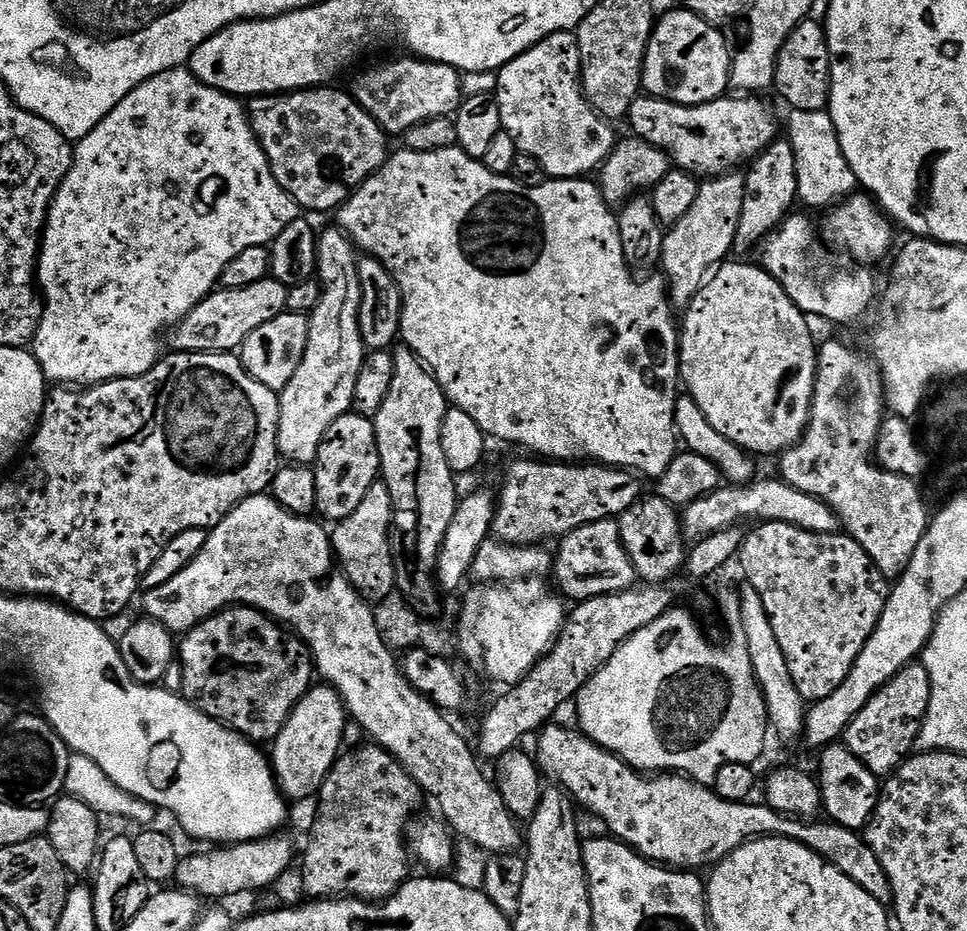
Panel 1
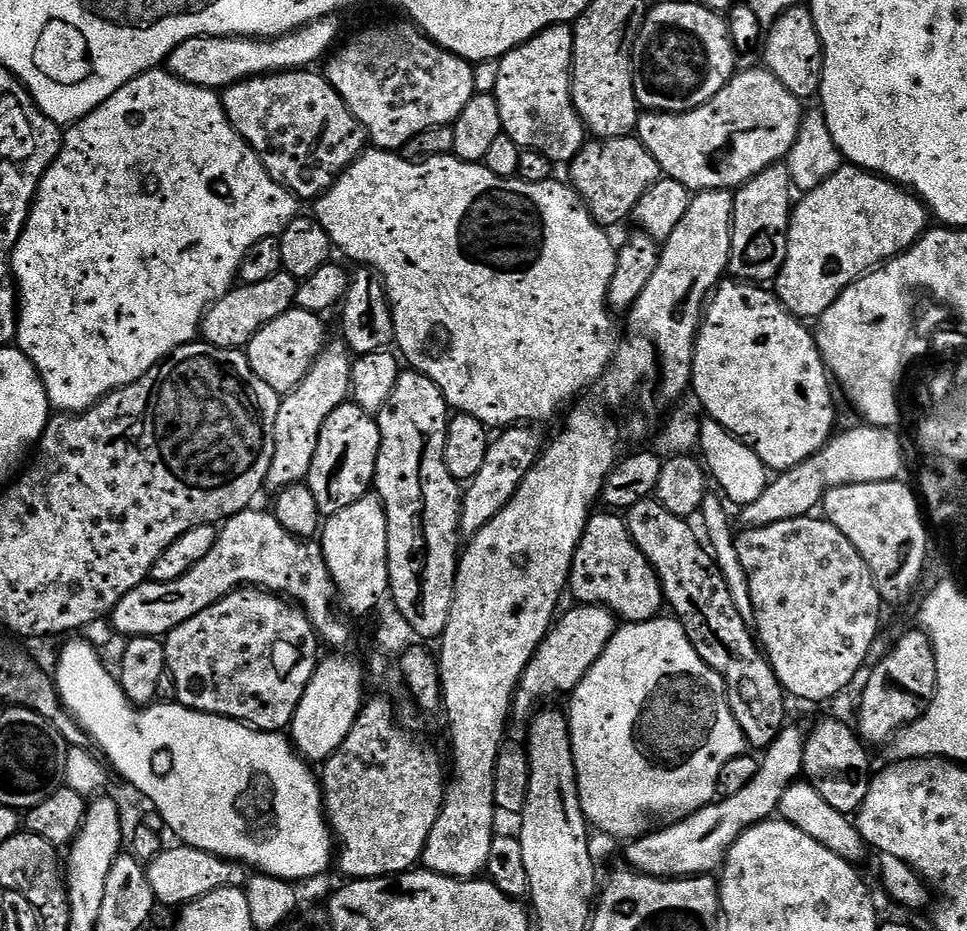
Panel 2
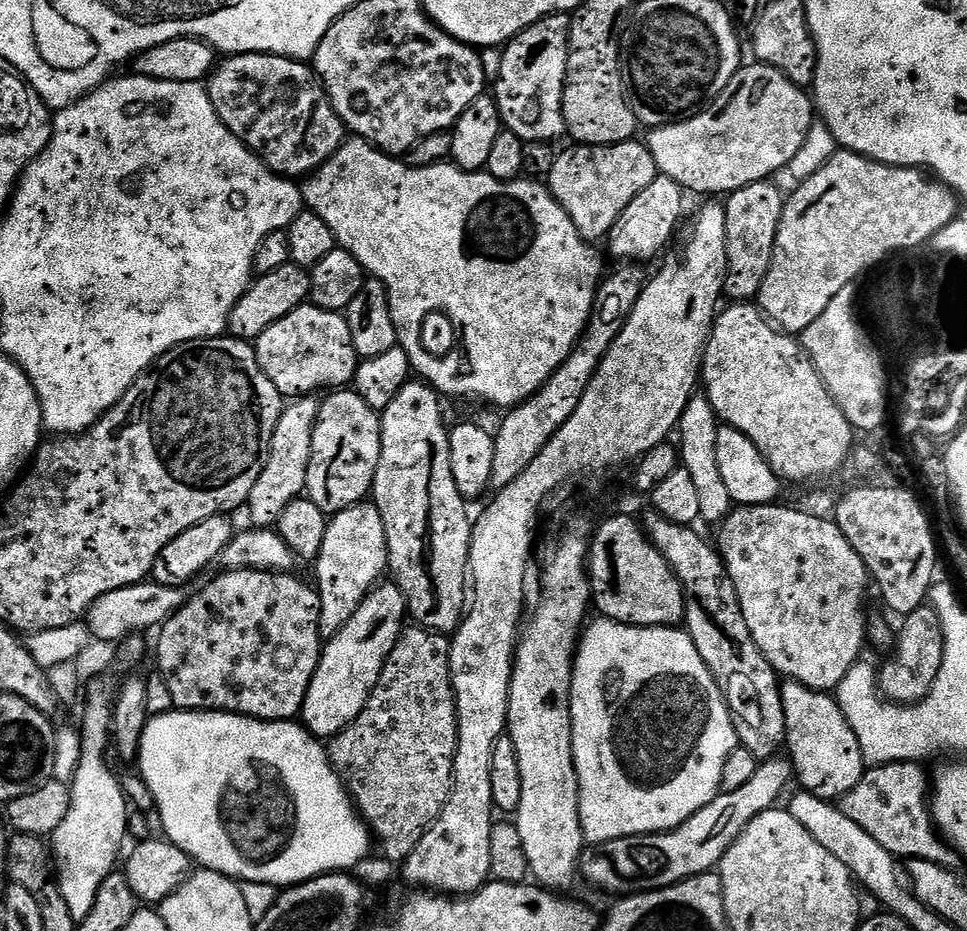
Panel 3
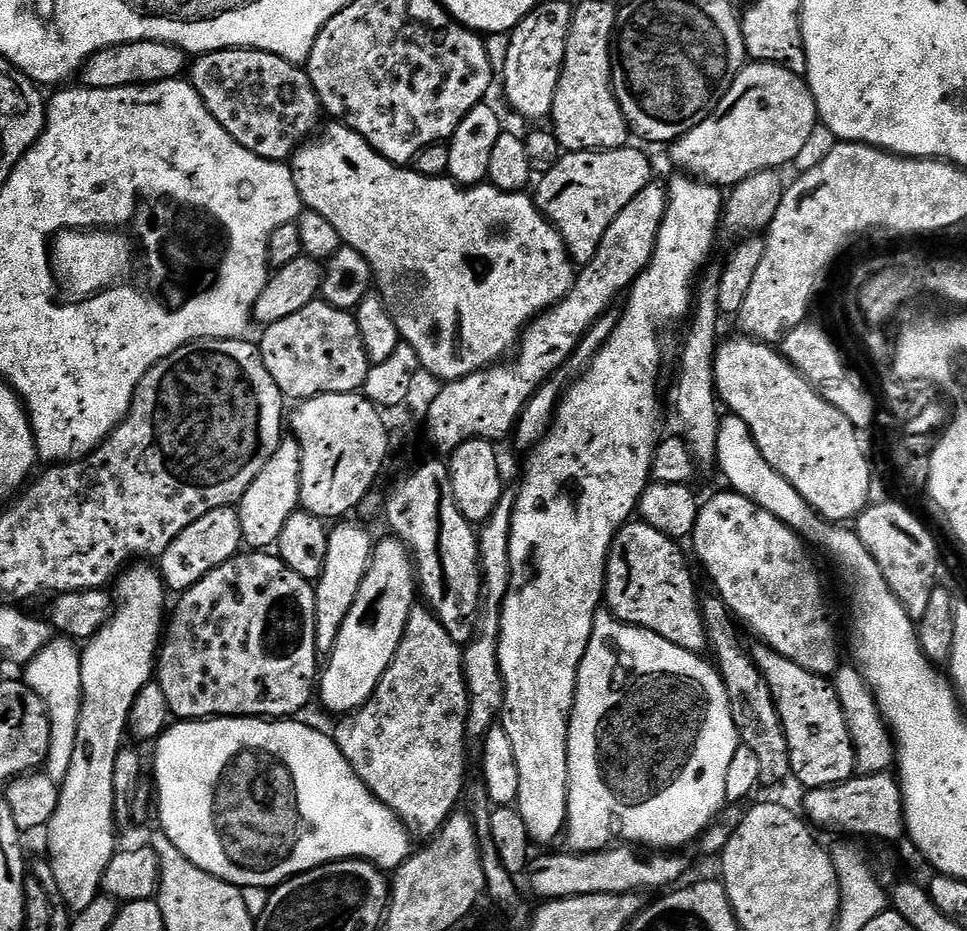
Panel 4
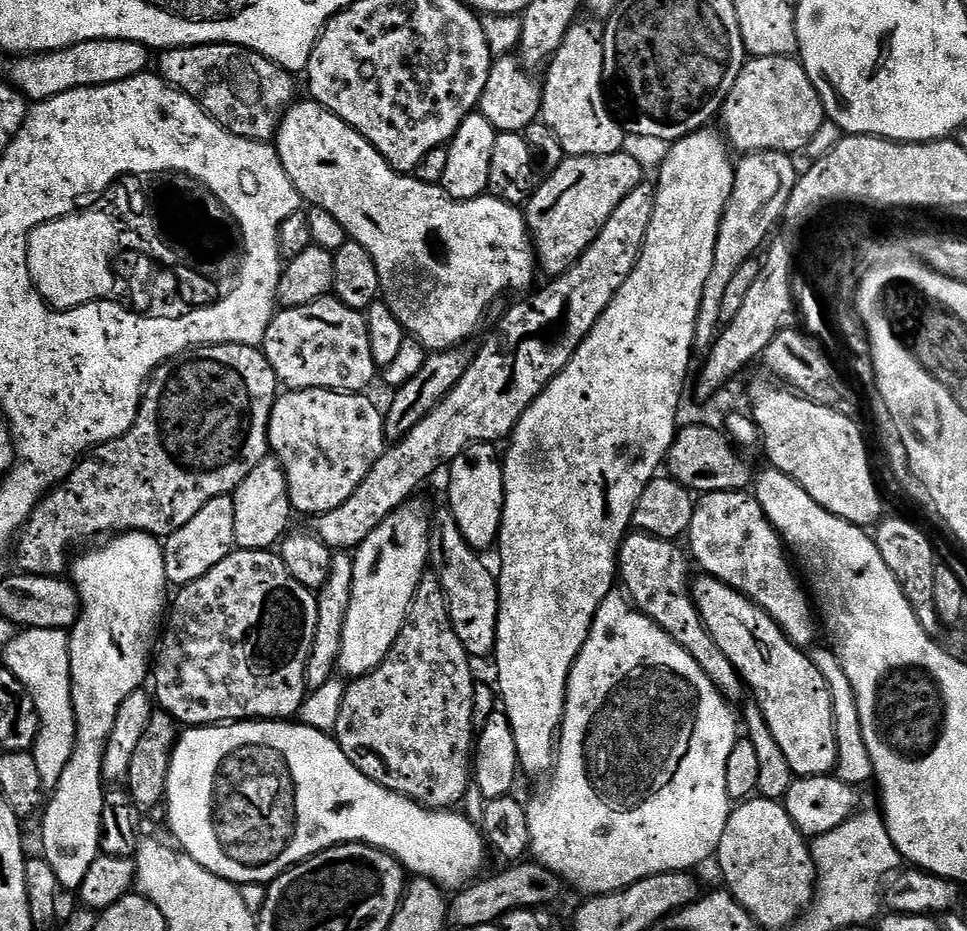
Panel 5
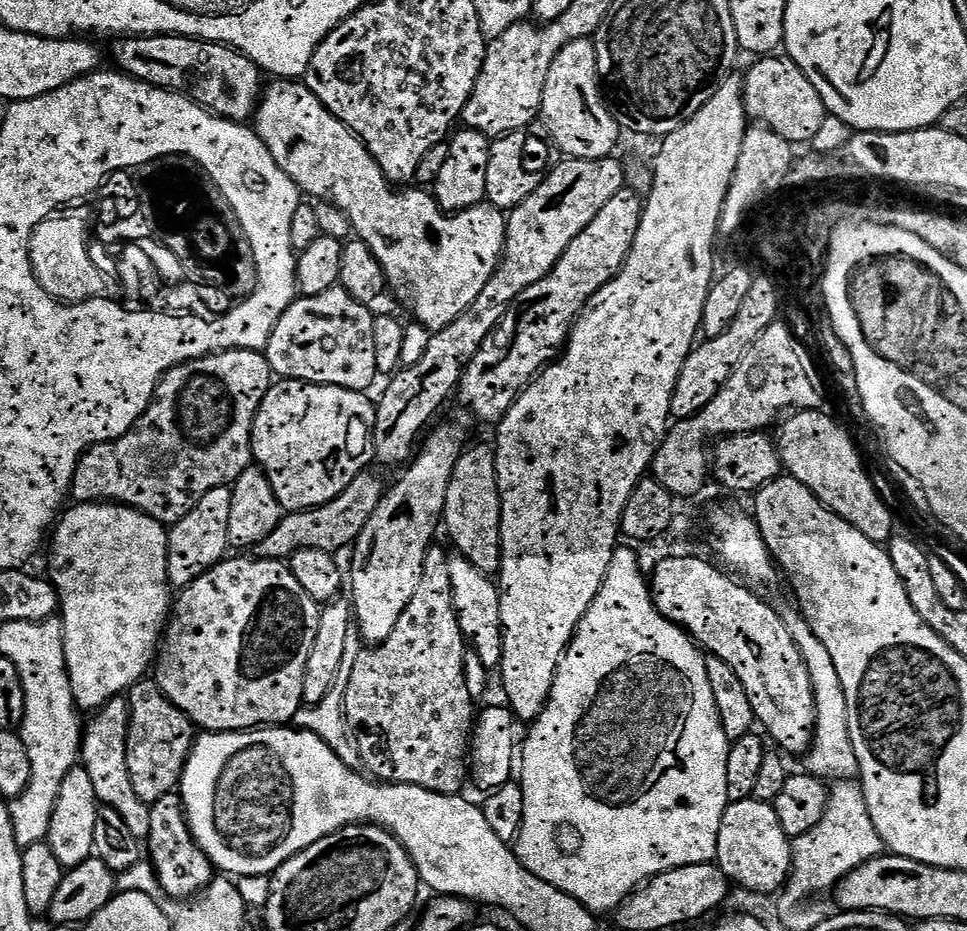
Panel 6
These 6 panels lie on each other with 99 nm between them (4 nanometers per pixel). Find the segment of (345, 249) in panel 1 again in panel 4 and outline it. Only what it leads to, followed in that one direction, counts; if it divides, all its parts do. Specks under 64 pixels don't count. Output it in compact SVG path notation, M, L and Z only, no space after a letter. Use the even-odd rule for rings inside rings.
M295 438L281 439L278 450L270 454L266 466L258 470L258 478L250 482L246 494L242 494L238 511L242 522L244 544L252 550L271 549L282 534L282 526L301 507L300 503L300 444Z

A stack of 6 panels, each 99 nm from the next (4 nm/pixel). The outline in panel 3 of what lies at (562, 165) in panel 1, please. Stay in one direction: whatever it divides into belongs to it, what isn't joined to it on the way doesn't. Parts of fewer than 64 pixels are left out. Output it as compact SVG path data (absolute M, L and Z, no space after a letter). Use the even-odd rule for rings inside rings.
M567 15L547 16L519 32L503 49L502 70L494 84L494 90L496 90L494 99L500 111L503 127L515 134L519 140L556 142L560 135L562 137L565 135L562 98L564 79L568 76L568 35L571 29L572 21Z

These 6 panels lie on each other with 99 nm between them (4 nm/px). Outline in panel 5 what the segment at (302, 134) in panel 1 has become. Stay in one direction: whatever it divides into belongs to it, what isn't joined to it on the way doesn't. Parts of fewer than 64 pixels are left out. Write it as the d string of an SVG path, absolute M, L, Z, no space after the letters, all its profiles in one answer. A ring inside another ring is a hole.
M190 44L186 48L163 49L159 56L160 79L198 102L198 106L202 106L202 110L214 117L227 132L247 140L275 141L282 118L297 99L293 73L240 44Z

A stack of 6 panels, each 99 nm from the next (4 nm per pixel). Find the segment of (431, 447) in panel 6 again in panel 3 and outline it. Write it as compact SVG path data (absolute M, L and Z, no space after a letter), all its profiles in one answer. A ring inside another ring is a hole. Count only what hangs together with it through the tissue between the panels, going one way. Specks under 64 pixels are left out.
M384 582L369 592L362 606L354 610L354 618L350 618L346 626L342 626L340 633L323 645L302 709L302 723L313 736L336 736L353 724L358 714L362 714L376 688L384 663L406 627L403 620L406 620L404 595L395 583Z

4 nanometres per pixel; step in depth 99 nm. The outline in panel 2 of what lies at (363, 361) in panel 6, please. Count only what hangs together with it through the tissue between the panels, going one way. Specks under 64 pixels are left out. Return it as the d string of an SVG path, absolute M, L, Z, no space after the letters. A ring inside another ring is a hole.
M293 306L286 314L274 318L274 322L262 326L246 349L250 370L254 370L270 390L281 394L295 390L329 343L328 328L320 320L323 319L317 313Z

